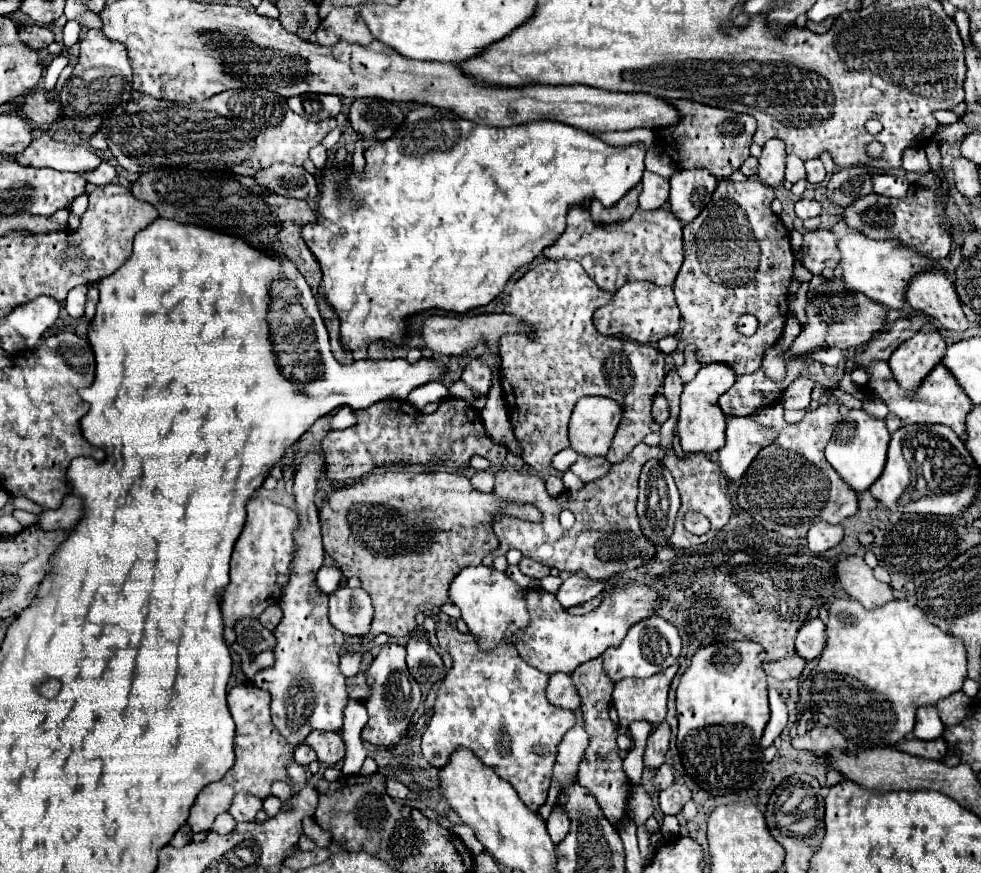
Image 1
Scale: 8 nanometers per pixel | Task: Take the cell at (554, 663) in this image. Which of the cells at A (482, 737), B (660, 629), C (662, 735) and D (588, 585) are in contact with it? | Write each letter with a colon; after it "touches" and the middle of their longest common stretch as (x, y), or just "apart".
A: touches (529, 663)
B: touches (626, 633)
C: apart
D: touches (559, 602)

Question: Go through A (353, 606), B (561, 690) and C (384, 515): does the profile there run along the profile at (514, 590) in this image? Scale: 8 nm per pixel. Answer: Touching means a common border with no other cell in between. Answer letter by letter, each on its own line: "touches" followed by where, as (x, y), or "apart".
A: apart
B: apart
C: touches (455, 577)

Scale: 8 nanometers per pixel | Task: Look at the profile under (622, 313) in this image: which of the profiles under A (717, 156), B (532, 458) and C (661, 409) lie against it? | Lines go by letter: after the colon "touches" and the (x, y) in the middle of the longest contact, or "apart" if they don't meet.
A: apart
B: touches (614, 335)
C: apart

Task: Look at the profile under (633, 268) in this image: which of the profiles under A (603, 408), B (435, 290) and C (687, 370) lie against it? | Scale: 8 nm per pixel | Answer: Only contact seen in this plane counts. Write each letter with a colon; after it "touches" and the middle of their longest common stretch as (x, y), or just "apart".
A: apart
B: touches (564, 225)
C: apart

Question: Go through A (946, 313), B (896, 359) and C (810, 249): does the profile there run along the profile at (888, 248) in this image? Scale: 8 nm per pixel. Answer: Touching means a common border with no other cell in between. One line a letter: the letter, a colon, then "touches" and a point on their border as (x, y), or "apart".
A: touches (915, 276)
B: apart
C: touches (840, 253)

